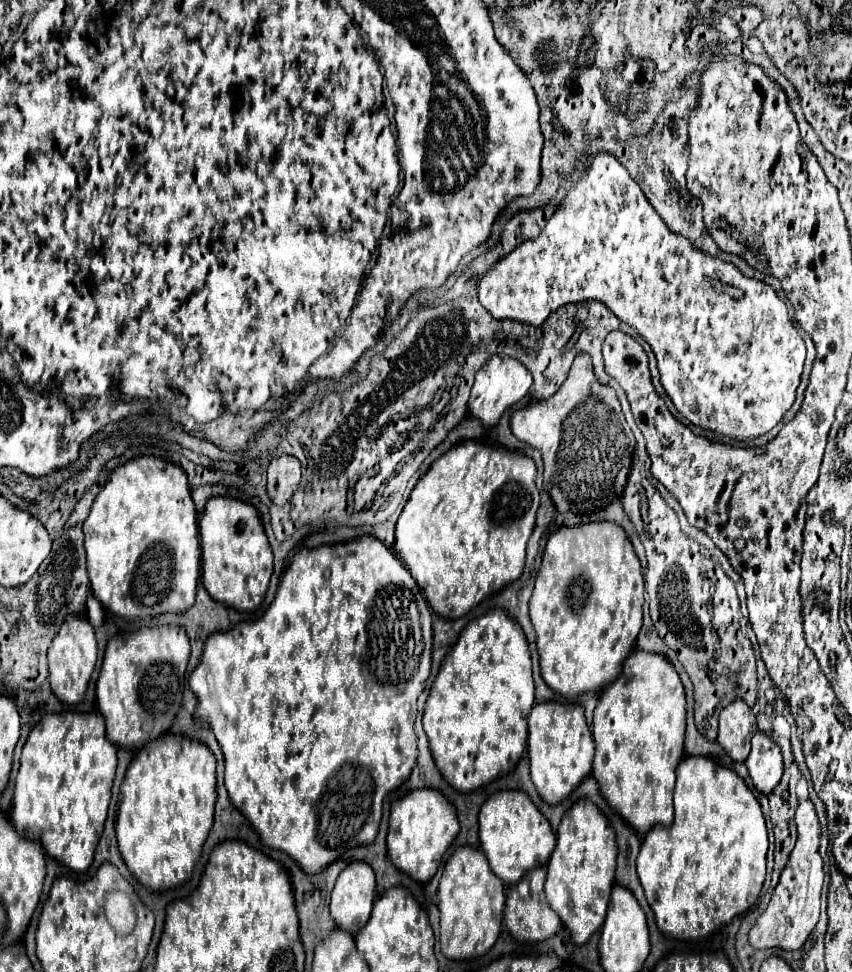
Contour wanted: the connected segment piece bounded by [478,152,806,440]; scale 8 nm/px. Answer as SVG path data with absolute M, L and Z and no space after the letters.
M602 152L602 154L594 156L592 164L578 178L578 182L572 186L564 204L548 220L546 228L536 238L522 242L512 254L508 254L504 260L496 262L490 268L490 272L482 276L482 280L478 284L478 296L480 296L482 306L488 312L492 312L492 316L496 320L506 320L508 318L508 320L518 320L518 322L532 324L532 326L542 326L542 322L550 316L550 312L556 312L560 306L570 304L570 302L576 304L576 302L596 300L596 302L606 304L622 322L636 328L638 334L650 344L650 348L656 356L656 362L658 362L662 386L666 388L674 406L692 424L702 426L702 428L710 428L710 430L714 430L722 436L732 436L732 438L740 438L740 440L760 436L760 434L772 430L782 420L782 416L790 410L790 406L794 404L794 394L796 394L796 388L800 384L800 374L802 374L806 352L804 352L804 340L802 340L796 324L792 322L792 318L788 314L786 302L778 296L778 292L770 284L764 284L756 278L746 278L734 264L712 258L712 256L704 254L702 250L694 248L684 236L672 234L668 230L668 226L662 222L662 218L656 214L656 210L652 208L652 204L648 202L648 198L644 196L640 186L630 178L628 170L612 154Z

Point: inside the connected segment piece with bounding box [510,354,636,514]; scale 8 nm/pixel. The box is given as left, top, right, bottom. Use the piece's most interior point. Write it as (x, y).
(586, 445)

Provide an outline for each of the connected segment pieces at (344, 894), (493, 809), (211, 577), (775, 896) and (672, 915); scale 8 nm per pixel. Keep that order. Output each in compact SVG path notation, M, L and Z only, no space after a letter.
M350 862L340 872L334 884L330 916L340 930L348 934L358 934L370 918L374 900L376 900L374 870L366 862Z
M500 790L490 796L480 808L478 822L480 848L486 854L492 872L504 884L518 884L524 872L538 866L546 866L550 854L556 848L556 834L552 832L550 822L522 790Z
M216 496L208 500L198 524L202 546L202 584L208 594L242 612L258 608L272 576L272 550L256 508L236 498Z
M800 798L796 808L796 824L798 824L798 840L780 874L780 882L772 892L772 900L762 916L750 930L750 946L752 948L782 948L782 950L798 950L810 936L812 928L818 922L820 914L820 890L822 890L822 858L818 854L820 840L820 824L814 812L814 806L808 798Z
M684 756L682 764L678 764L674 810L676 818L672 826L654 826L646 834L636 862L638 876L662 934L678 940L706 938L758 900L766 876L768 832L760 802L744 780L706 756Z

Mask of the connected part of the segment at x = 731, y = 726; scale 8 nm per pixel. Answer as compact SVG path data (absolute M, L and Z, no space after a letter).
M744 700L730 702L718 716L718 744L734 762L746 760L756 730L756 716Z

